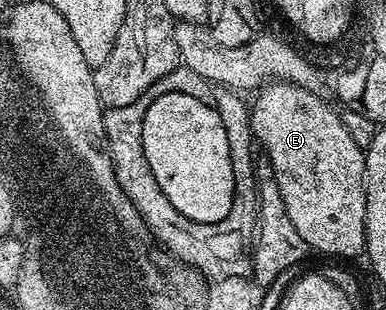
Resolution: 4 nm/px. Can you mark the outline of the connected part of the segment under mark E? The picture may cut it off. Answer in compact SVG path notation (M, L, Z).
M282 81L268 82L255 97L250 108L251 131L258 146L267 150L270 174L279 186L293 229L305 237L312 252L336 255L339 261L362 256L367 246L367 157L357 141L347 147L349 135L329 137L329 133L349 133L342 114L318 99L316 92Z

